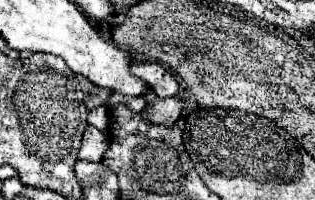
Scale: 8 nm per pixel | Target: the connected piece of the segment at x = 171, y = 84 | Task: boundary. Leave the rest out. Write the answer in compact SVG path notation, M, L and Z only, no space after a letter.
M142 62L142 64L132 64L132 72L142 78L158 98L168 98L168 96L176 96L180 90L180 84L176 82L176 78L162 68L158 62Z

